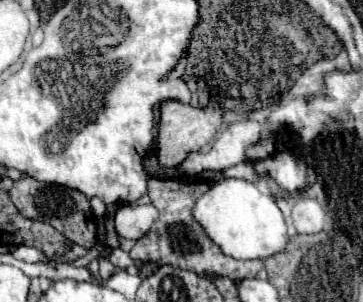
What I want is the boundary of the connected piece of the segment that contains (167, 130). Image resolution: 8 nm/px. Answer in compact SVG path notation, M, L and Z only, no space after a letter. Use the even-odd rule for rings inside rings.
M166 101L160 107L160 125L158 125L158 161L164 167L178 165L190 151L200 151L208 145L218 129L224 123L224 109L218 101L208 103L206 107L192 107L180 101Z

